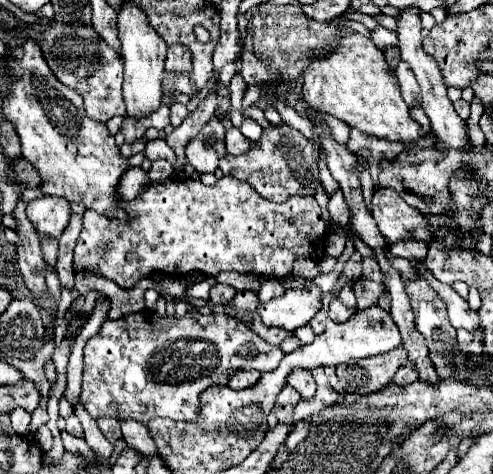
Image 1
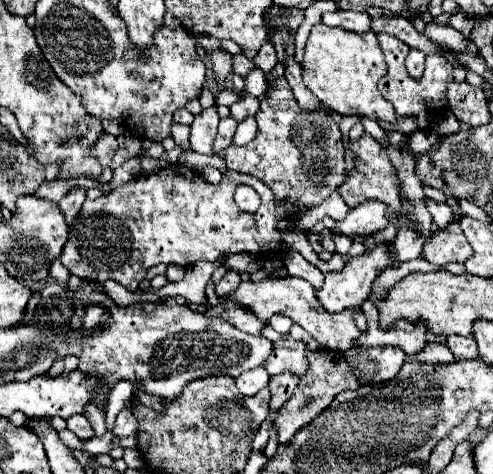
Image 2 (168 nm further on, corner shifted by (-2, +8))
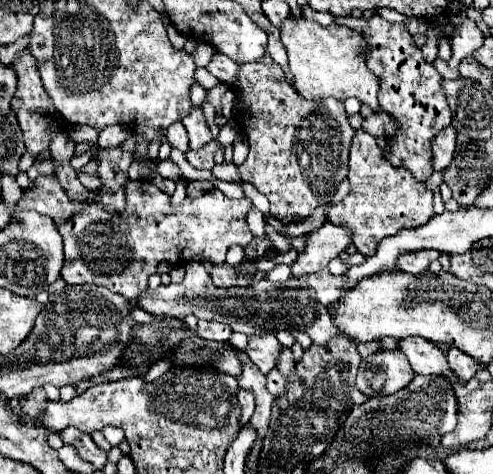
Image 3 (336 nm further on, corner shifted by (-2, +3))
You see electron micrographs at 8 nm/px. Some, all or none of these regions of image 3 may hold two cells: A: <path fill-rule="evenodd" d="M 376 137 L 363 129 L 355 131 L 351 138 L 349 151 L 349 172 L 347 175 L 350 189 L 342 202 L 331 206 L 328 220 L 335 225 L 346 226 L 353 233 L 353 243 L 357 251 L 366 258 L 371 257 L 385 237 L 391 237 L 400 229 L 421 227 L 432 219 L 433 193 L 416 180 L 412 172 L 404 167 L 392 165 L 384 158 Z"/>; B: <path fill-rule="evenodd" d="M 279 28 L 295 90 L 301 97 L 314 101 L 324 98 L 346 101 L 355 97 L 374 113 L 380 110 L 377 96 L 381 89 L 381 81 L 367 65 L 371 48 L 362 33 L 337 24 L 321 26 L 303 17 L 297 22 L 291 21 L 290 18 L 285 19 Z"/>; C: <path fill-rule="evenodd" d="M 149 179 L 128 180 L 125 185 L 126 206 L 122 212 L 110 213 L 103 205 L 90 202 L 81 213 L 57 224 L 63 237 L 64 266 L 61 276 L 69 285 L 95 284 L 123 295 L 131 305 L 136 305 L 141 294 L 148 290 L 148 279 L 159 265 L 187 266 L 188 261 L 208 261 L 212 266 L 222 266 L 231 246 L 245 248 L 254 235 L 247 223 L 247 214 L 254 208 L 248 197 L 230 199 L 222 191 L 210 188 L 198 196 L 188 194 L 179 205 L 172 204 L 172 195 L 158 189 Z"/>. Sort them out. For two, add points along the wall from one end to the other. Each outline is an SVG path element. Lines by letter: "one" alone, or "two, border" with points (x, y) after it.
A: one
B: one
C: one

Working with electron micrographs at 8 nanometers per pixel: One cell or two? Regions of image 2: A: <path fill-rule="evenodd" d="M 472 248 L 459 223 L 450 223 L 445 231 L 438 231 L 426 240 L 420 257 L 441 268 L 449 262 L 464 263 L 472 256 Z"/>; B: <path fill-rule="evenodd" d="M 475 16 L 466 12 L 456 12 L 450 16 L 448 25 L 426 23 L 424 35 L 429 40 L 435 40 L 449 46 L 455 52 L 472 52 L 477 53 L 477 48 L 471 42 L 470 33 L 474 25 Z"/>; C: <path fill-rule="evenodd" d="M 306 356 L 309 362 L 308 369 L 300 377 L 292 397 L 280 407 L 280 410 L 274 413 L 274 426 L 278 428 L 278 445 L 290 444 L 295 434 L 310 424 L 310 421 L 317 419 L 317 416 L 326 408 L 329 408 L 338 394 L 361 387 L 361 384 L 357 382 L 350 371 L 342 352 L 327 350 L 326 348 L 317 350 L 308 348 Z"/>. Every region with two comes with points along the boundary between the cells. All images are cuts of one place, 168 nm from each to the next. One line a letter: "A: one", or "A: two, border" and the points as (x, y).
A: one
B: two, border (448, 25), (451, 25), (464, 39), (470, 41)
C: one

